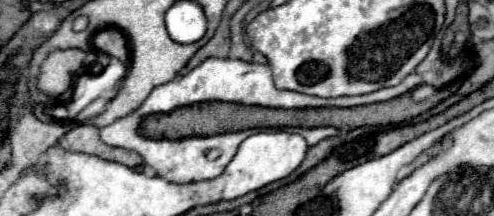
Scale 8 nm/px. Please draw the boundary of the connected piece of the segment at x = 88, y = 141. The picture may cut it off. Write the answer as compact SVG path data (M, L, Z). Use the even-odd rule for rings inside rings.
M78 125L72 131L68 131L58 143L66 149L66 151L76 151L76 153L90 153L90 155L98 155L102 159L110 159L110 161L118 161L122 165L128 167L138 167L142 165L142 157L136 151L128 151L128 149L116 149L110 145L104 145L100 135L98 135L98 127L94 125Z

